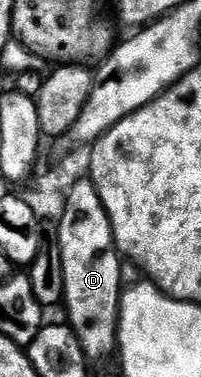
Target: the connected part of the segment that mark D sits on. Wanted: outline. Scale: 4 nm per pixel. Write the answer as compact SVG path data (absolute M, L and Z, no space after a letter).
M75 178L66 188L63 213L56 223L60 265L64 269L62 303L71 331L80 341L87 360L113 356L118 341L118 305L122 301L123 260L114 245L108 213L89 178Z

